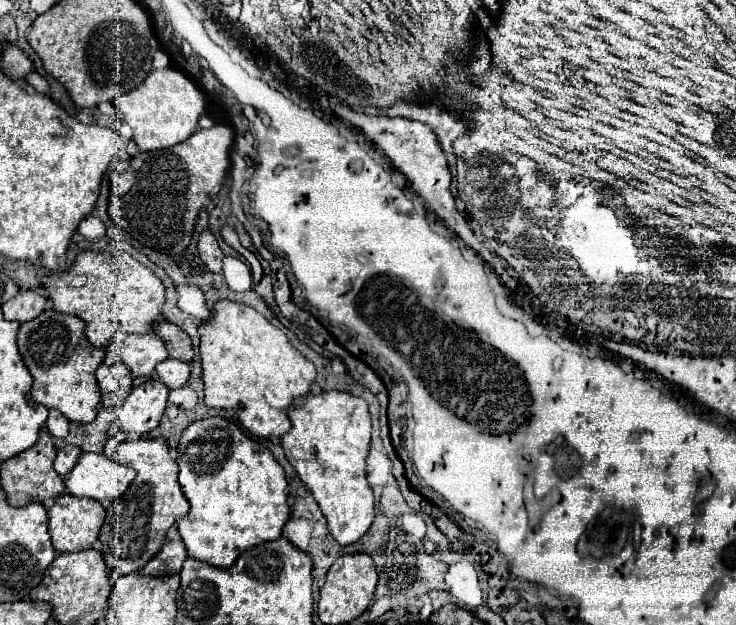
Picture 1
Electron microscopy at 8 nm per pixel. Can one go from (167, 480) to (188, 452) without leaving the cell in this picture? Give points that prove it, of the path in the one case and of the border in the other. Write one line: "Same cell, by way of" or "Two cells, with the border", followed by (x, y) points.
Two cells, with the border (176, 460), (180, 468), (178, 481), (182, 495), (187, 497), (190, 504), (189, 512), (182, 515), (176, 521), (176, 525)

